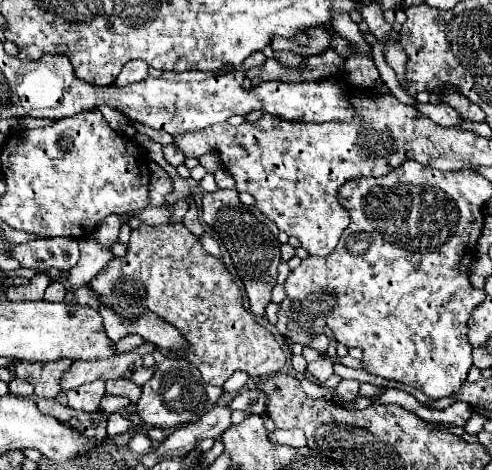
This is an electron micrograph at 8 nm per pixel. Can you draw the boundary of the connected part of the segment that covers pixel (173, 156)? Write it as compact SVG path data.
M166 145L164 147L164 159L172 165L172 167L178 167L178 165L182 165L184 163L184 153L178 149L178 147L174 147L174 145Z

